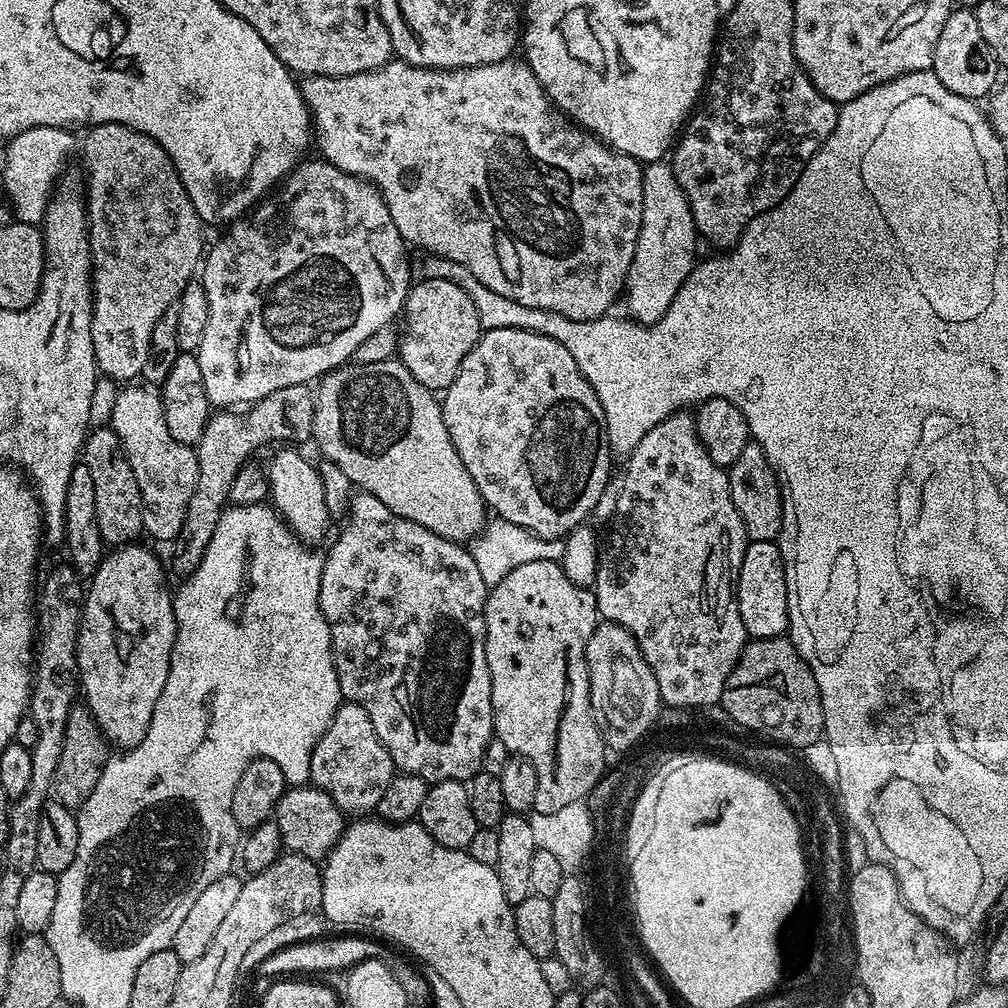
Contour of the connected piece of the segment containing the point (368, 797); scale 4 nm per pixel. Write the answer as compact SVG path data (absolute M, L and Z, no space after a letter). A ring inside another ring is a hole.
M341 703L334 714L326 734L314 746L314 754L310 758L309 781L320 788L345 814L375 813L382 793L390 786L394 775L394 765L386 746L374 734L374 722L370 722L370 714L362 710L362 706Z

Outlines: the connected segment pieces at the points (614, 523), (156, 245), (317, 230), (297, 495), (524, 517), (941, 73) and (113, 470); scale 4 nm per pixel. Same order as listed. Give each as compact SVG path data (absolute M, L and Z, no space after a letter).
M681 410L672 413L654 430L634 446L634 450L626 458L628 464L624 468L624 480L620 484L620 497L616 503L616 514L610 521L612 533L608 541L603 541L602 551L597 562L597 574L594 583L596 594L597 613L607 623L622 626L638 642L654 678L658 682L661 701L672 708L708 708L711 704L721 703L724 687L729 674L740 660L740 653L744 650L746 633L744 623L740 617L740 611L736 605L736 576L744 561L744 549L746 547L746 533L744 523L734 506L734 498L730 494L730 482L727 471L721 465L715 464L710 454L702 446L702 442L696 436L696 417L691 411Z
M94 124L87 129L88 137L84 140L84 172L88 175L86 184L86 211L88 214L88 245L92 251L92 341L96 355L96 367L107 379L117 382L132 382L140 378L147 355L150 353L151 334L158 320L165 314L166 308L175 304L182 290L197 275L206 252L204 232L200 215L194 210L194 202L190 202L190 194L186 194L186 186L178 178L178 170L174 170L174 162L162 150L154 138L142 134L125 124Z
M323 158L315 159L305 159L297 164L284 177L271 198L257 204L239 220L231 221L226 228L228 233L213 248L211 245L207 249L206 259L202 264L202 283L206 290L206 302L210 302L210 318L202 334L202 342L197 346L194 354L198 358L198 366L202 366L202 383L206 385L209 405L217 409L232 410L237 406L251 406L256 401L274 394L274 390L282 390L282 386L308 384L315 381L325 372L331 372L341 364L351 361L356 355L358 346L362 346L366 338L375 331L389 327L393 323L391 320L401 315L410 287L408 256L404 253L406 245L398 234L398 226L394 226L390 218L390 210L382 194L373 184L360 179L359 176L346 174Z
M284 446L281 452L276 452L272 456L272 461L266 464L266 477L268 480L268 490L270 493L271 507L280 513L285 524L300 537L301 541L320 540L328 532L328 523L330 517L326 510L326 502L324 501L324 491L322 490L322 478L320 477L317 465L311 464L304 456L299 456L299 451L293 450L291 447Z
M517 328L484 332L481 335L480 343L474 346L474 350L470 350L470 354L466 354L466 358L462 358L454 382L443 393L442 407L450 442L454 442L454 450L458 454L458 458L462 458L462 466L466 466L466 470L470 470L470 478L474 478L480 491L480 497L491 511L492 508L496 511L493 513L499 519L514 522L514 526L522 526L533 536L556 542L581 527L587 521L584 519L595 513L596 503L602 498L604 487L610 483L611 476L608 475L612 472L614 453L608 444L608 423L602 406L598 402L598 394L594 394L590 382L584 377L582 370L578 370L578 362L574 362L570 350L566 350L566 346L562 346L562 342L554 342L554 338L546 338L546 334Z
M953 7L952 13L946 18L946 26L942 26L942 34L938 34L938 46L934 46L934 62L930 70L938 82L946 86L946 90L967 100L983 101L997 87L996 55L990 50L986 38L982 38L978 18L971 7Z
M96 426L91 429L82 449L82 463L86 466L86 470L90 470L90 475L94 477L94 510L98 514L98 530L102 534L105 545L123 546L139 541L144 532L142 494L138 490L138 478L134 478L134 466L130 466L124 453L124 447L120 445L118 434L111 426Z

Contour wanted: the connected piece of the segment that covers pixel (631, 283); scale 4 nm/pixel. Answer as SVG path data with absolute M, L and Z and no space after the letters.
M648 162L643 165L642 226L634 246L634 262L630 262L624 283L623 299L628 299L627 315L638 324L657 324L670 308L682 282L697 263L696 223L690 210L688 196L678 182L671 163Z

